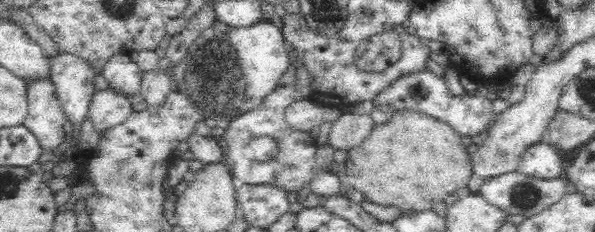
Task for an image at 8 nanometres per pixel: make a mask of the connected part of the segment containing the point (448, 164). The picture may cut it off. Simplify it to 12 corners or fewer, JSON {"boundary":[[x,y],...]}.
{"boundary":[[396,110],[347,150],[343,182],[376,205],[432,210],[467,187],[447,123]]}

